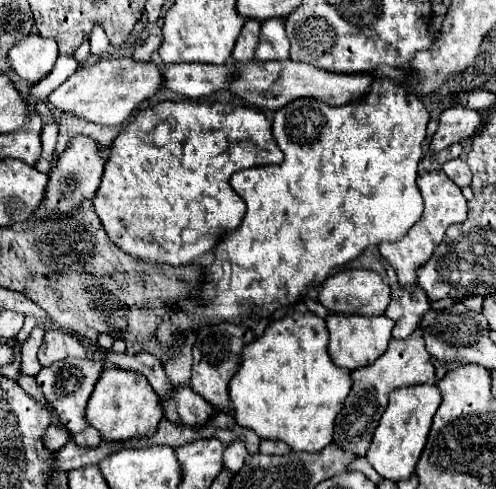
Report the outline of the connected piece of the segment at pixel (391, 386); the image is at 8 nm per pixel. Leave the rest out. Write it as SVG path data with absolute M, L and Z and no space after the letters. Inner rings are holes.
M420 328L404 338L392 338L388 344L388 350L372 364L364 366L364 368L356 368L352 370L352 392L346 398L346 404L342 408L342 412L336 416L336 430L334 430L334 444L340 444L344 450L354 452L356 456L364 456L372 434L378 426L380 416L386 410L388 404L388 396L392 390L400 388L400 386L414 386L414 384L436 384L436 374L434 374L434 364L432 364L432 356L426 350L424 344L424 332L420 332Z

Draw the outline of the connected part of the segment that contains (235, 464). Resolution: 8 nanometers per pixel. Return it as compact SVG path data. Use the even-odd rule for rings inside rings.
M240 440L232 442L232 444L226 448L226 452L224 452L224 468L230 470L230 472L238 472L238 470L244 466L246 456L248 456L246 446L244 446Z

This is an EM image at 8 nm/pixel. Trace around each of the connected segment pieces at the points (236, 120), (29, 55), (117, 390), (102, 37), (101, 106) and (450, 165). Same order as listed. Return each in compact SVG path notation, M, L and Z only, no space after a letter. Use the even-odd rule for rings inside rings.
M160 102L140 110L114 140L102 184L92 202L104 232L122 252L152 264L184 266L210 252L224 232L234 230L240 224L246 204L232 190L230 176L244 168L280 162L282 150L274 142L272 122L260 110L220 102Z
M30 34L12 46L8 58L16 74L34 84L52 72L58 58L58 46L52 38Z
M108 364L104 368L96 388L88 400L86 420L94 426L106 442L126 442L132 438L150 438L156 434L158 422L164 418L164 408L160 408L160 396L152 392L152 386L138 372L120 370Z
M95 25L89 38L90 53L100 56L109 46L108 38L100 25Z
M112 58L96 64L80 66L62 86L58 86L48 102L62 112L70 112L84 120L104 126L118 126L130 118L130 114L148 98L152 98L164 86L162 68L152 62L138 62L134 58Z
M462 158L448 160L448 162L444 164L442 172L444 172L444 174L446 174L454 184L458 184L460 188L470 186L470 182L472 182L472 172L470 172L468 164L466 164Z

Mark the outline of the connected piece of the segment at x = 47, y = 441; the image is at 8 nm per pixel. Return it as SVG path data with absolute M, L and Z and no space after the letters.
M50 424L48 428L46 428L46 432L44 432L44 436L42 436L42 440L44 440L44 446L46 448L50 448L50 452L56 452L58 448L62 448L62 446L66 446L66 442L72 438L72 434L62 426L62 424Z

